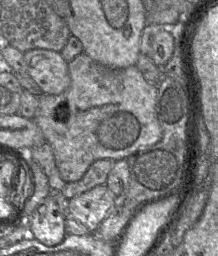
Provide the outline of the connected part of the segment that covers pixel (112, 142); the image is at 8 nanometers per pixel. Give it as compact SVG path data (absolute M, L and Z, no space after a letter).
M82 52L68 62L69 88L60 95L42 94L34 117L52 147L65 182L80 180L97 160L118 161L152 146L163 137L156 112L157 85L145 80L135 66L124 69L102 65Z

